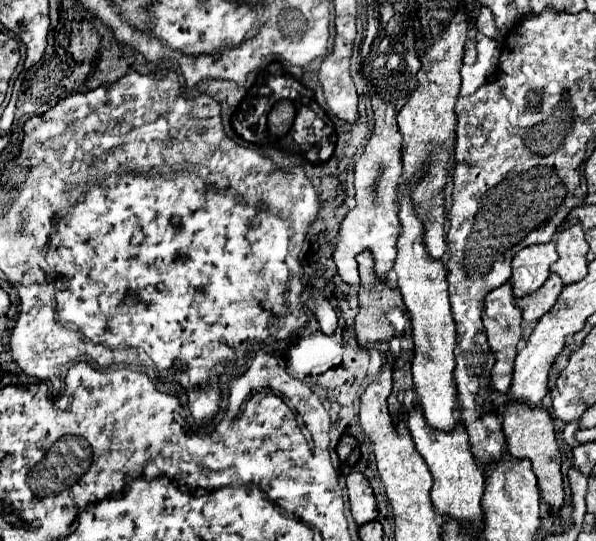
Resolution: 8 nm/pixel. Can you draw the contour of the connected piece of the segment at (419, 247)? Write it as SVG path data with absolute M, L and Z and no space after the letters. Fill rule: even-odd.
M409 189L399 197L399 223L401 223L401 235L397 237L397 257L395 257L395 273L399 279L399 291L403 295L411 327L413 327L413 343L415 343L415 355L413 355L413 385L419 397L419 405L423 409L425 421L431 429L439 431L453 431L457 427L457 391L453 381L453 369L455 369L455 323L451 317L451 305L447 295L447 269L441 261L429 259L425 255L425 247L421 243L423 225L417 219Z

